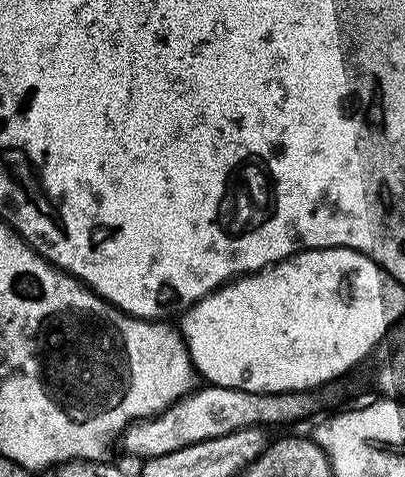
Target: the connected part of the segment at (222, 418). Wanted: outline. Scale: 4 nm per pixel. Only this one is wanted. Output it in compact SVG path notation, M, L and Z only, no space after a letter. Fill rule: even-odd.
M201 386L196 390L176 400L167 410L163 410L157 416L150 416L136 420L129 425L119 437L122 444L133 456L141 456L142 461L147 461L152 456L171 454L171 450L183 450L183 446L191 446L195 442L203 442L207 438L219 438L223 434L231 434L235 430L255 428L258 426L270 426L269 424L295 424L299 420L305 420L317 408L317 400L312 391L308 392L248 392L247 390L235 390L234 388L218 388L216 386Z

